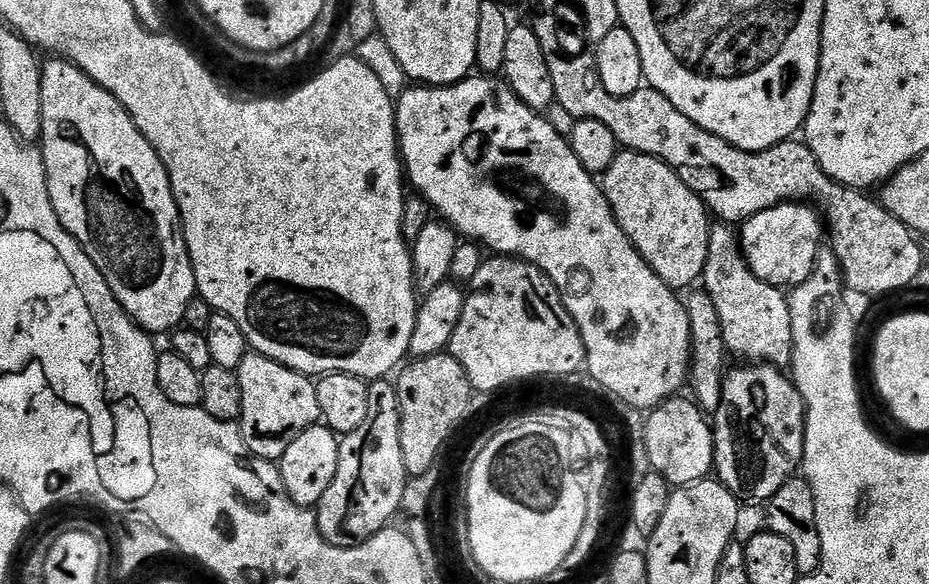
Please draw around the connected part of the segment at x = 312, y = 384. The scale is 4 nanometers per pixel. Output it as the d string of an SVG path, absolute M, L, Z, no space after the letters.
M255 350L242 358L242 366L235 371L242 386L242 414L238 427L246 446L263 460L278 462L286 454L286 446L310 426L321 423L316 380L282 366L276 360Z

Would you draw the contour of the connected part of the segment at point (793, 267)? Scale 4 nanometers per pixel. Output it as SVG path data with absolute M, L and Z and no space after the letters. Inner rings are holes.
M789 202L754 214L754 218L744 221L739 233L740 249L752 272L770 286L791 290L805 284L815 272L816 260L826 240L826 224L811 203Z

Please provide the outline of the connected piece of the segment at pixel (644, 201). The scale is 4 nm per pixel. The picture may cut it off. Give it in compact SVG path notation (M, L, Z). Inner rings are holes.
M621 151L619 156L610 162L610 166L602 173L602 187L604 196L616 215L616 220L622 230L630 238L630 242L644 257L644 260L672 287L673 290L688 290L692 284L701 279L706 266L706 258L710 250L710 236L712 224L710 223L710 208L707 203L700 201L700 196L683 180L677 169L670 167L653 156L641 152Z

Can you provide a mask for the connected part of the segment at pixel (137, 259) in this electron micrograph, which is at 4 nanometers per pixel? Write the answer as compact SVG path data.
M48 58L43 61L40 73L42 130L38 144L44 153L53 210L64 229L82 245L90 262L98 266L114 298L137 326L149 334L179 329L185 323L187 307L198 293L168 169L150 141L138 130L132 115L83 70L69 60Z

